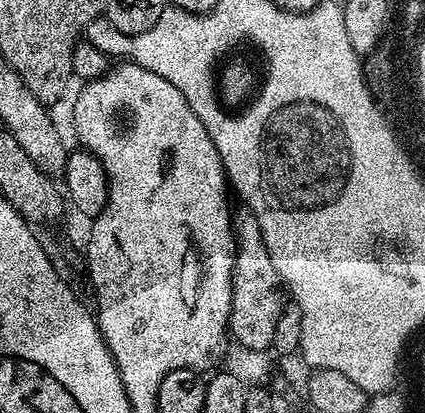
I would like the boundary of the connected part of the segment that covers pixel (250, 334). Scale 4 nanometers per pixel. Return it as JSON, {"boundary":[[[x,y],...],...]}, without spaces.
{"boundary":[[[240,208],[234,214],[236,263],[232,273],[232,304],[228,328],[237,347],[267,351],[274,340],[274,328],[286,305],[286,290],[270,260],[270,252],[262,240],[262,228],[251,210]]]}

